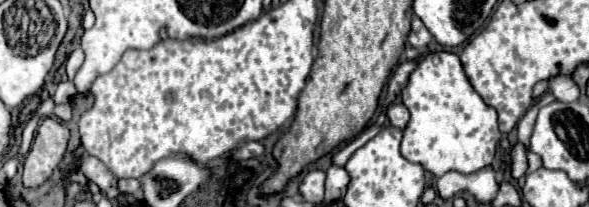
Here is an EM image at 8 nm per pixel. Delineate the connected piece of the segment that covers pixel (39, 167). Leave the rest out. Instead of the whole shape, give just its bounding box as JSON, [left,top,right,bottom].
[23,118,69,188]

